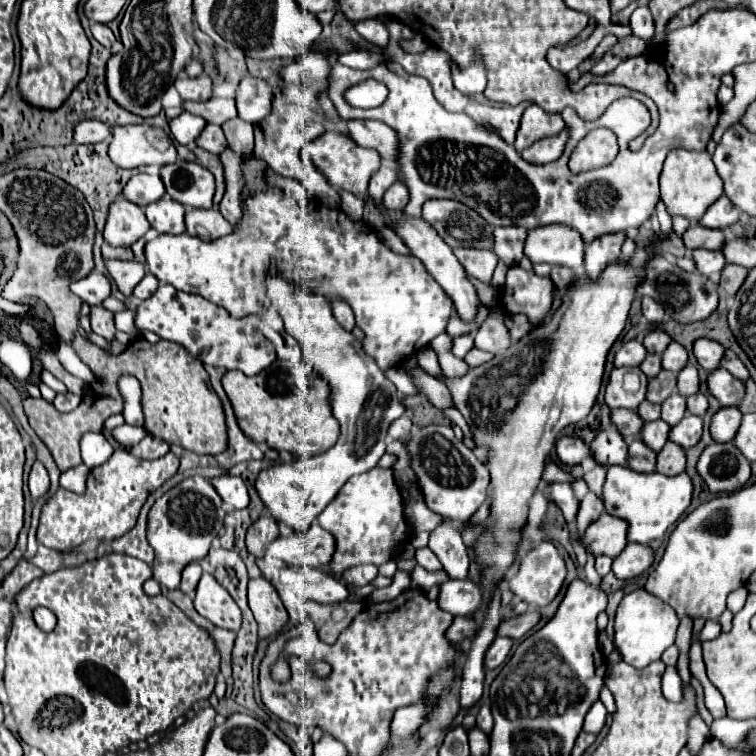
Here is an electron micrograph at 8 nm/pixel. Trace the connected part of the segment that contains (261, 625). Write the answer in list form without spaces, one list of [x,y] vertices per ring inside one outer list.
[[[264,578],[248,580],[248,604],[258,622],[258,636],[270,638],[288,622],[288,612],[274,586]]]

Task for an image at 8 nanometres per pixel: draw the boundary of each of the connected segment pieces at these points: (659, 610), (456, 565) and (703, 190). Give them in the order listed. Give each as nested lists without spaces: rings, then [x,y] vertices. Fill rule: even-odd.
[[[638,588],[638,590],[626,594],[618,606],[616,624],[614,624],[614,642],[628,664],[632,664],[636,668],[644,668],[650,662],[658,660],[662,656],[662,652],[674,644],[678,624],[680,624],[680,620],[668,604],[664,604],[660,598],[648,594],[644,588]]]
[[[442,520],[436,530],[430,532],[428,548],[438,556],[450,578],[464,580],[468,576],[468,548],[452,520]]]
[[[672,150],[664,162],[660,176],[662,202],[670,216],[684,216],[690,222],[698,224],[706,210],[722,196],[722,182],[716,174],[716,166],[708,152],[690,152],[690,150]]]

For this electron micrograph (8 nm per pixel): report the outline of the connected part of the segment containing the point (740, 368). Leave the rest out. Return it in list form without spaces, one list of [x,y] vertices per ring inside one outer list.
[[[726,350],[724,354],[724,362],[722,362],[722,368],[726,368],[732,376],[740,378],[740,380],[748,380],[750,374],[748,374],[748,368],[742,364],[742,360],[732,352],[732,350]]]

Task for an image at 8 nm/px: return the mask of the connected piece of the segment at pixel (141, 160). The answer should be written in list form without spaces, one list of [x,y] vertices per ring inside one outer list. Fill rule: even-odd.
[[[148,124],[116,126],[108,154],[120,168],[138,168],[146,164],[166,166],[176,160],[172,138],[162,128]]]

